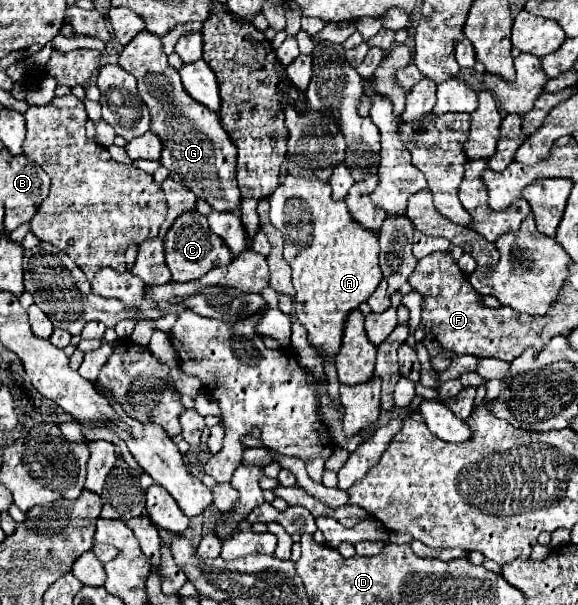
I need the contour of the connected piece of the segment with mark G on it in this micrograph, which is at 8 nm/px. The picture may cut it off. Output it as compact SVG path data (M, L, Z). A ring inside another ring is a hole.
M148 31L138 33L138 37L124 47L118 63L138 81L138 95L152 117L150 131L162 139L160 163L170 171L170 177L194 191L196 197L206 199L210 207L218 211L238 209L240 189L236 185L236 147L222 129L218 113L186 93L178 71L168 65L160 37Z

